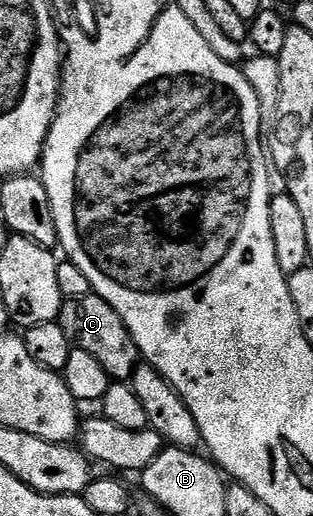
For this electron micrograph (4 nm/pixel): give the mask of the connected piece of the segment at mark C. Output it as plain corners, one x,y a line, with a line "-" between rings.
93,292
81,298
65,298
58,321
73,347
82,352
90,352
90,356
94,356
106,368
109,379
128,382
136,367
141,365
140,349
132,345
132,337
122,316
118,316
118,312
114,312
114,308
110,308
102,296

